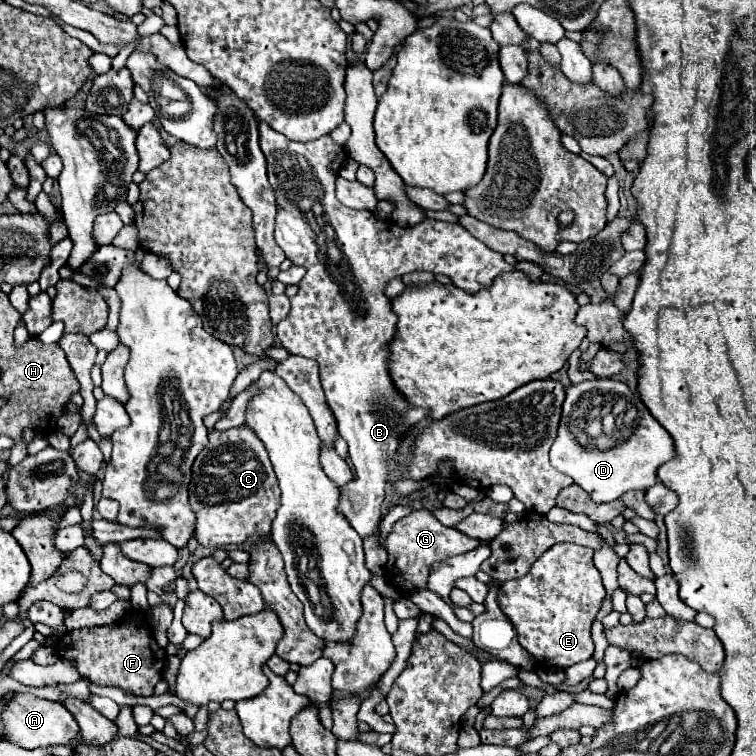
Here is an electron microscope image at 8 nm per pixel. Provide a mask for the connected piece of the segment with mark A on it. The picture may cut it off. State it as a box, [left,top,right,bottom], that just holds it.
[2,694,78,750]

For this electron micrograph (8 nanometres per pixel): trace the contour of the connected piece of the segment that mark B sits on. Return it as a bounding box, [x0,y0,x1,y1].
[258,122,514,540]

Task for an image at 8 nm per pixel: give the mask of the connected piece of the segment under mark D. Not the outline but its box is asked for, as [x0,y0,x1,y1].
[550,378,676,502]

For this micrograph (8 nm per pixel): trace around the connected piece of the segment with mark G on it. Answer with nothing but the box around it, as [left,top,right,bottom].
[384,508,480,592]

